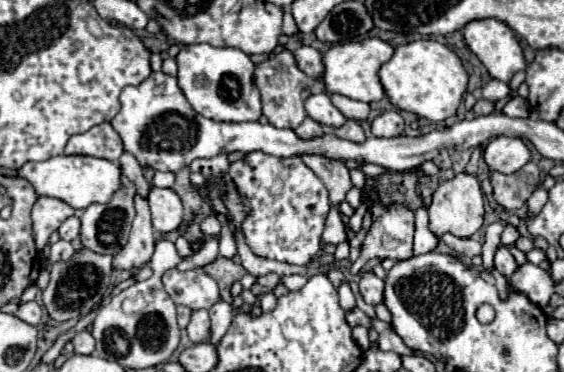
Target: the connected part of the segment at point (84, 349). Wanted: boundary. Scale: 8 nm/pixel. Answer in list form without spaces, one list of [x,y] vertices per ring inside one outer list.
[[[88,330],[76,334],[72,344],[74,344],[74,354],[92,354],[94,352],[94,338]]]

